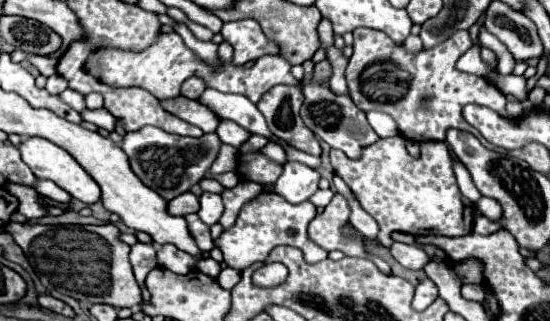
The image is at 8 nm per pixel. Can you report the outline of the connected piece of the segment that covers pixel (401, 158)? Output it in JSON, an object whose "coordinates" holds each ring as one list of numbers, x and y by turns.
{"coordinates":[[397,135,397,137,379,139,373,145,365,147,363,155,355,161,337,149,331,149,329,159,335,175,339,175,349,185,349,189,353,191,361,207,379,223,377,239,385,247,393,231,411,233,411,235,433,233,433,235,443,235,443,237,463,237,471,233,473,217,475,217,475,203,463,201,463,195,455,183,455,175,451,169,451,153,443,141,425,141,421,147,421,155,411,157,405,149,403,137]]}

